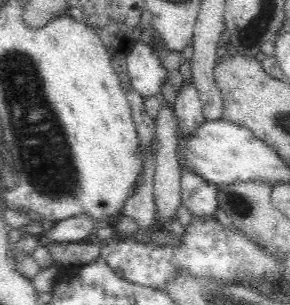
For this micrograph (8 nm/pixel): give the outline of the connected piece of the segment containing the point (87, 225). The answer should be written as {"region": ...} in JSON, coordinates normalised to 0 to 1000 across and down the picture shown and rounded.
{"region":[[[300,702],[190,725],[179,754],[148,761],[138,787],[186,797],[276,793],[317,770],[331,728]]]}

